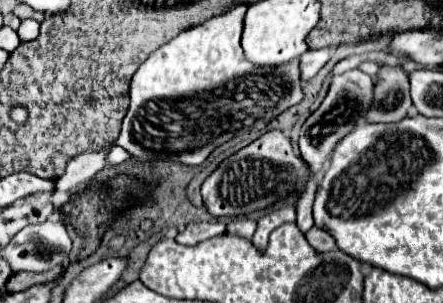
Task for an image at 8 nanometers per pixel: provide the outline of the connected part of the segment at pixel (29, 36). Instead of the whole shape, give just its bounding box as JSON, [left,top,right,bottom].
[16,20,40,42]

